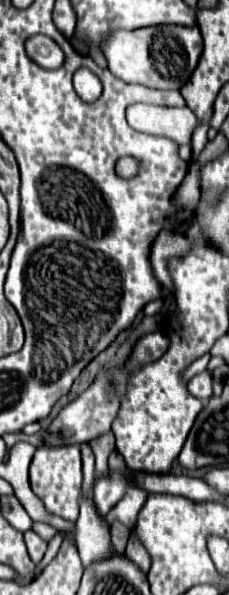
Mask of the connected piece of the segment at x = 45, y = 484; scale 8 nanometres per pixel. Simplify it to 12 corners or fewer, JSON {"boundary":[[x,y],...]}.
{"boundary":[[79,445],[38,448],[30,486],[48,512],[76,522]]}

